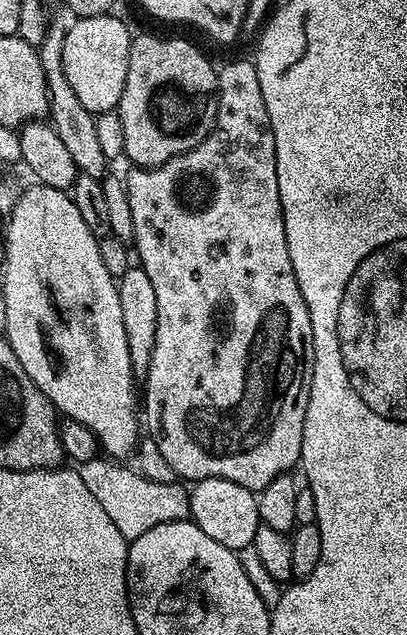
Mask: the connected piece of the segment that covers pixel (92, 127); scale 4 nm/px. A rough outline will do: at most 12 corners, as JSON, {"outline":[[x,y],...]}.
{"outline":[[63,25],[38,48],[48,89],[46,118],[77,171],[102,179],[110,159],[96,115],[62,68]]}

